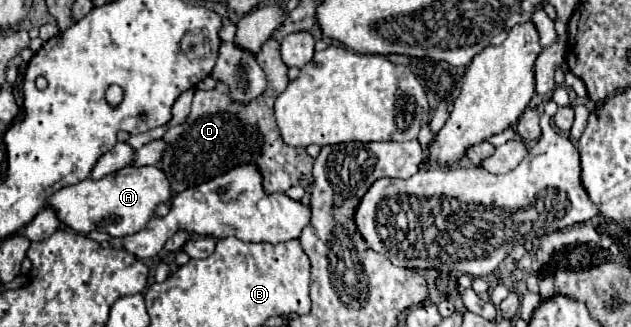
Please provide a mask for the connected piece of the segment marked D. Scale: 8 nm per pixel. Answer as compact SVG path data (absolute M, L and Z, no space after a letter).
M277 40L263 42L261 50L257 52L257 62L261 64L269 80L267 90L257 100L253 100L247 106L231 102L227 86L223 82L217 82L215 90L209 90L209 92L197 90L193 96L193 106L187 122L169 128L167 134L163 136L163 140L167 142L167 148L159 166L167 174L173 192L183 192L187 188L199 186L205 180L211 180L227 172L229 168L247 164L247 162L253 162L259 166L263 174L263 188L267 194L287 192L291 186L309 188L313 184L311 168L315 160L307 154L305 148L287 146L281 140L275 114L273 114L275 98L289 84L289 76L287 76L289 68L281 60L279 42Z

